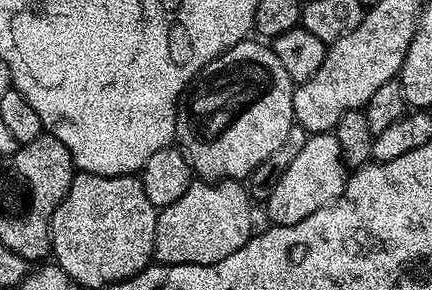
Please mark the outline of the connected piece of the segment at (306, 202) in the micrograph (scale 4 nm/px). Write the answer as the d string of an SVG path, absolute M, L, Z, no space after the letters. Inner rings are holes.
M330 132L311 135L304 142L304 150L296 154L292 166L288 166L280 182L276 182L276 190L272 190L270 199L265 201L264 208L269 223L279 228L292 228L296 222L308 218L308 214L316 214L316 210L340 198L347 179L348 169L342 161L340 142L336 142Z

